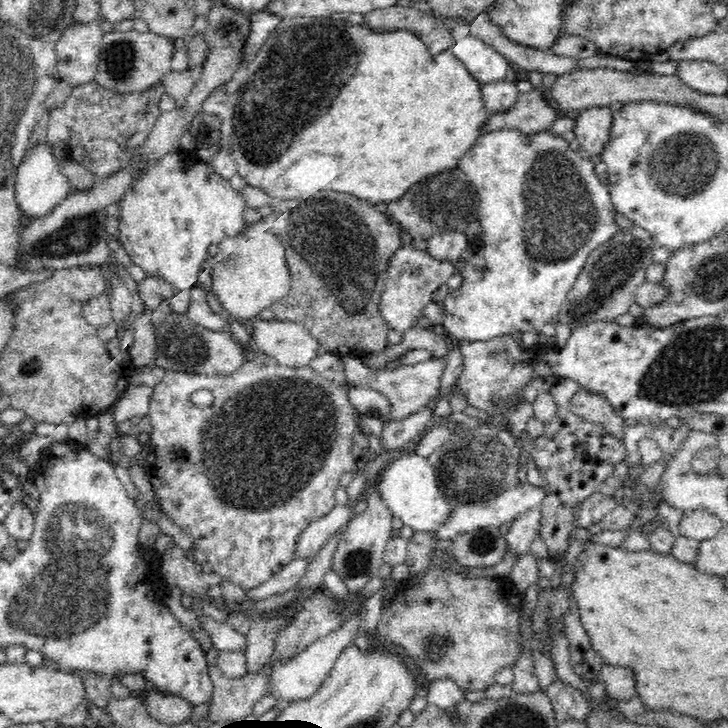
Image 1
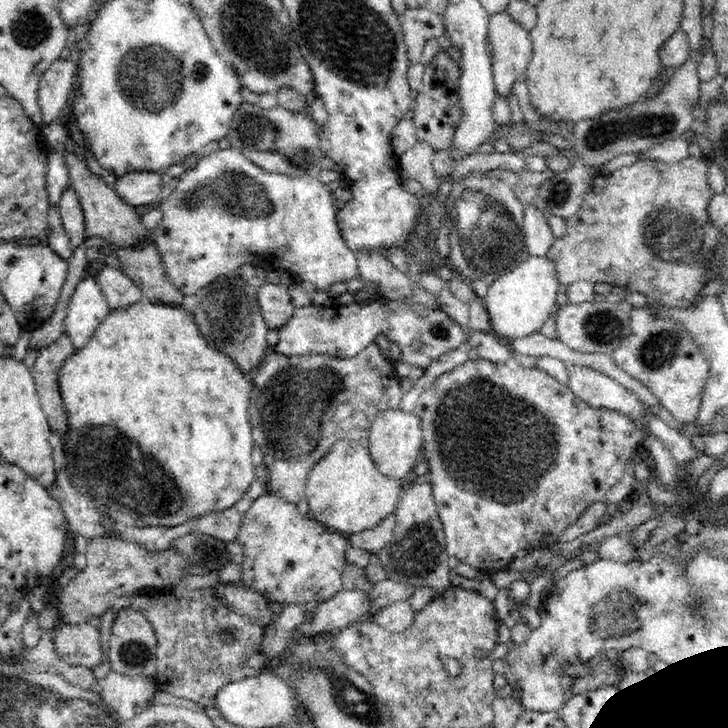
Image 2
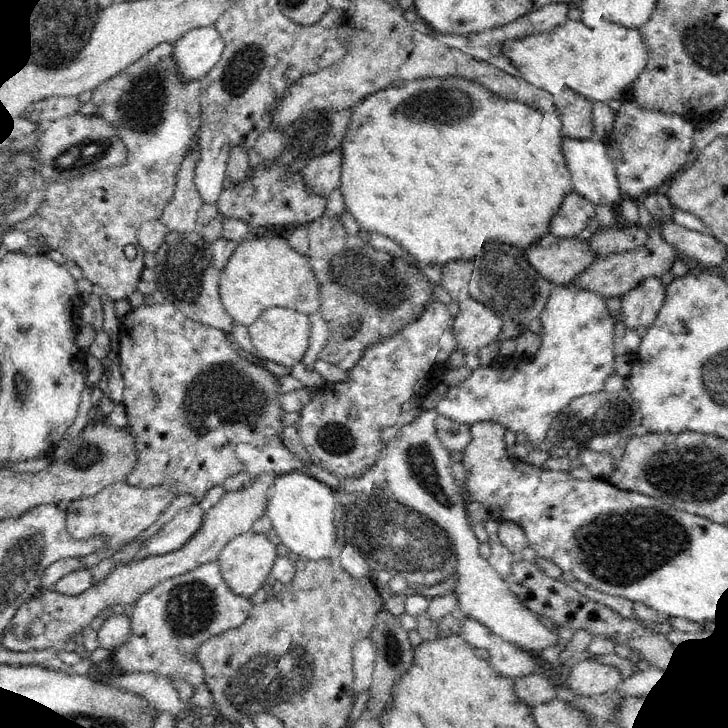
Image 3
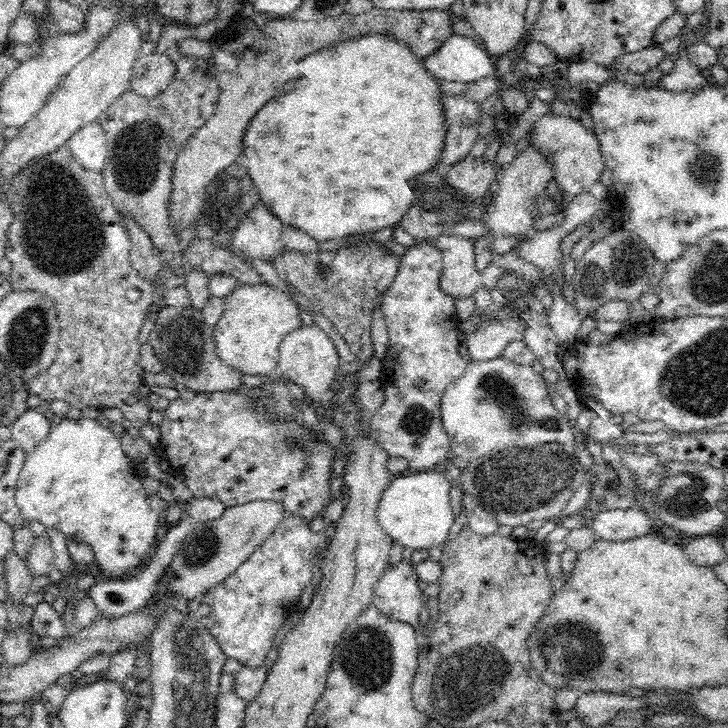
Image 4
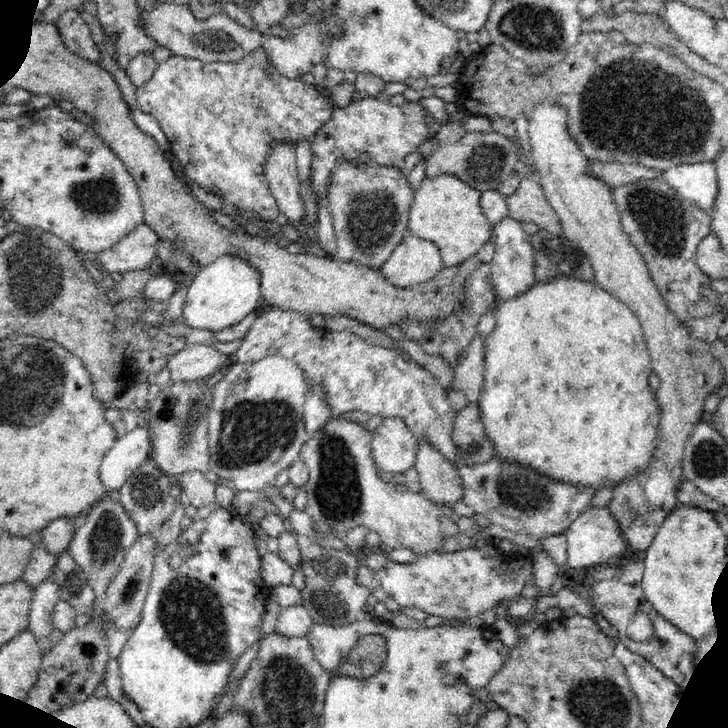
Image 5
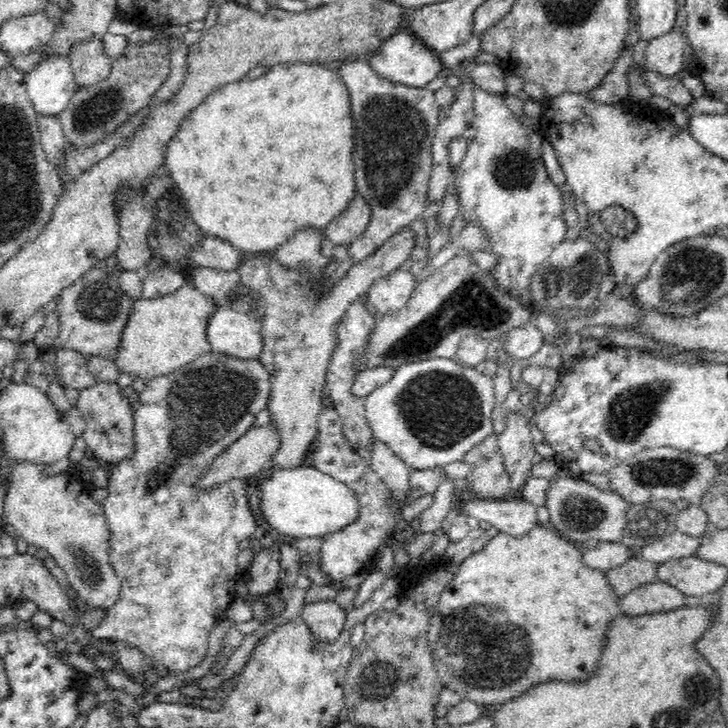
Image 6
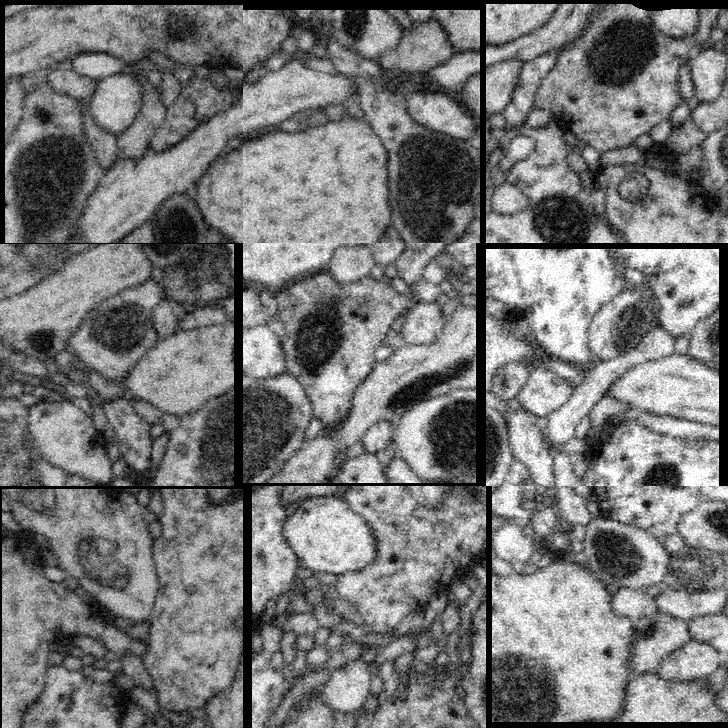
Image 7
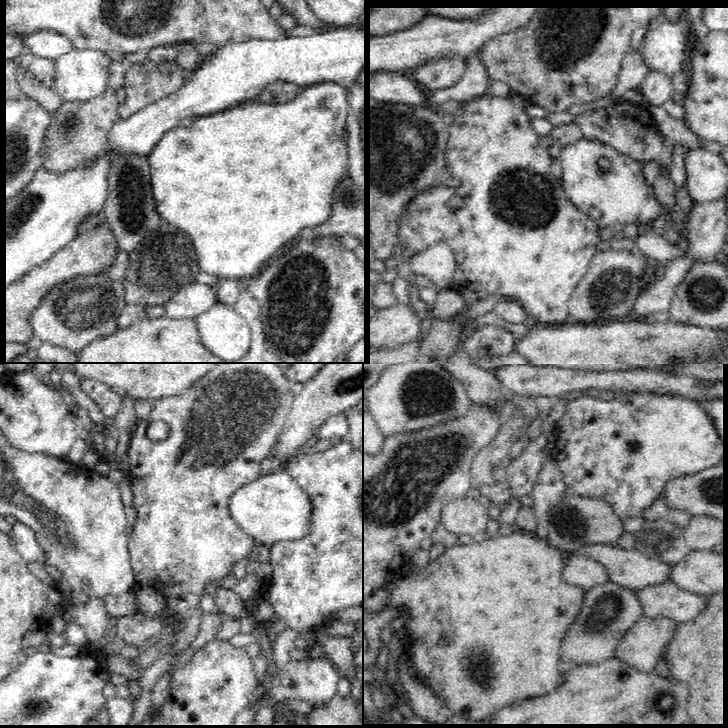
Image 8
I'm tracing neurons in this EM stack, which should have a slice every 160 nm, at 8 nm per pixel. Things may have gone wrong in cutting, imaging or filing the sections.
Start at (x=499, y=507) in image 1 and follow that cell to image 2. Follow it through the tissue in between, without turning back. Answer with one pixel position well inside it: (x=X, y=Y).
(x=539, y=236)

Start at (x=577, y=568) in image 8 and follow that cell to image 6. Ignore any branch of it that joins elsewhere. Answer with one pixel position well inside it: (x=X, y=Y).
(x=608, y=555)

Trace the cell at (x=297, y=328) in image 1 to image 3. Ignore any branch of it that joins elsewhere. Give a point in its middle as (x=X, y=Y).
(x=280, y=335)

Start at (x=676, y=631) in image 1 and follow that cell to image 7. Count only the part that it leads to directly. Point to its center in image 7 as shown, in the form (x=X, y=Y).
(x=545, y=651)

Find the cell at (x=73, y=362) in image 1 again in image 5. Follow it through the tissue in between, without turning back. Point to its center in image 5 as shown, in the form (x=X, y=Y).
(x=629, y=104)

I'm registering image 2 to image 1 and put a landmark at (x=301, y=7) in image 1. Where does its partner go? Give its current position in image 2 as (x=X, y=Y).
(x=48, y=471)

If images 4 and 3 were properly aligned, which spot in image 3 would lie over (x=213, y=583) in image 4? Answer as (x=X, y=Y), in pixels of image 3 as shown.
(x=87, y=487)

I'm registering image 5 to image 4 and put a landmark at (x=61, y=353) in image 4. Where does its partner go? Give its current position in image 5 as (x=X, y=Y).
(x=516, y=67)

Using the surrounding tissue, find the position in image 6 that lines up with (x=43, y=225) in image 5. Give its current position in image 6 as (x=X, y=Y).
(x=340, y=694)

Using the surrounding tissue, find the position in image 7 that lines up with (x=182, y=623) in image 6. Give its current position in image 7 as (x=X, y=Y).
(x=214, y=656)

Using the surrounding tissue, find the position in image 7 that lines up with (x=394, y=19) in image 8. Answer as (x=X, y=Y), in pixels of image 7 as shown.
(x=426, y=44)

